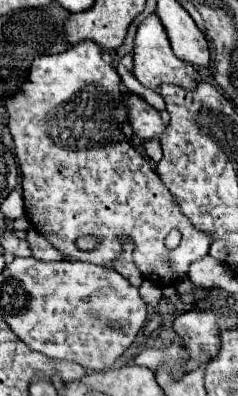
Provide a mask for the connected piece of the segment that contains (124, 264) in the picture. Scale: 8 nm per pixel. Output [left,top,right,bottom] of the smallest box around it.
[113,252,143,286]

